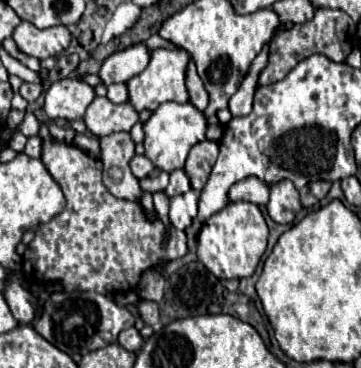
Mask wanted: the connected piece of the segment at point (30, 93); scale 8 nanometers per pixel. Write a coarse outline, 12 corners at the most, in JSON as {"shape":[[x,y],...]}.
{"shape":[[24,82],[22,98],[30,104],[38,100],[44,90],[42,84]]}

